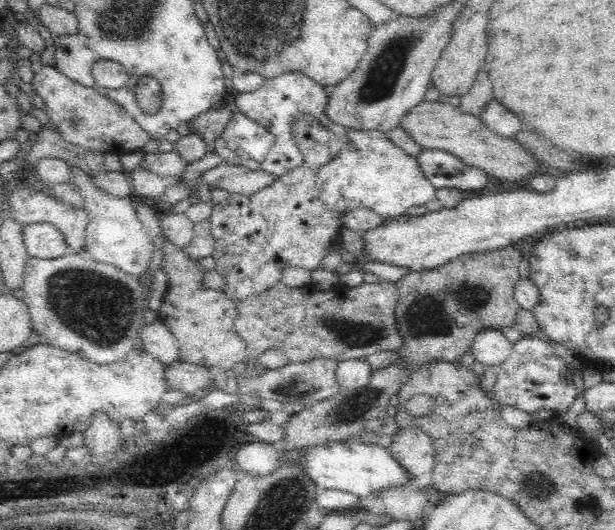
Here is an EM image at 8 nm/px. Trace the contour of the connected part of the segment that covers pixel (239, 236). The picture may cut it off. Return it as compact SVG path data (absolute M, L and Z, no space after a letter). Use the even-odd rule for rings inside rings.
M301 115L293 124L293 137L303 156L302 165L297 169L277 177L275 182L251 195L231 194L227 202L215 204L211 214L211 226L214 238L213 258L217 262L217 273L223 276L227 286L224 293L234 302L244 301L248 296L263 293L283 280L287 268L305 268L316 270L321 267L322 258L329 246L338 244L341 238L342 222L340 214L329 209L321 200L316 176L319 170L333 162L341 150L341 142L325 126L311 115Z

